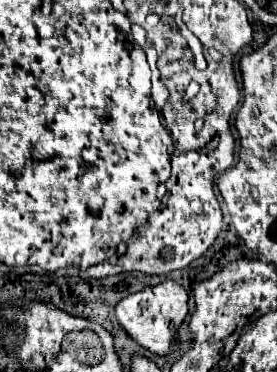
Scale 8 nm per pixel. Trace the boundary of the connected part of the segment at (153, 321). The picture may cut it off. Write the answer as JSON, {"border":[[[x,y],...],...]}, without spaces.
{"border":[[[166,280],[158,286],[148,286],[142,292],[130,294],[116,306],[116,318],[120,326],[128,332],[132,340],[136,340],[142,348],[156,356],[168,356],[176,350],[174,346],[176,334],[186,316],[188,316],[188,294],[174,280]]]}

